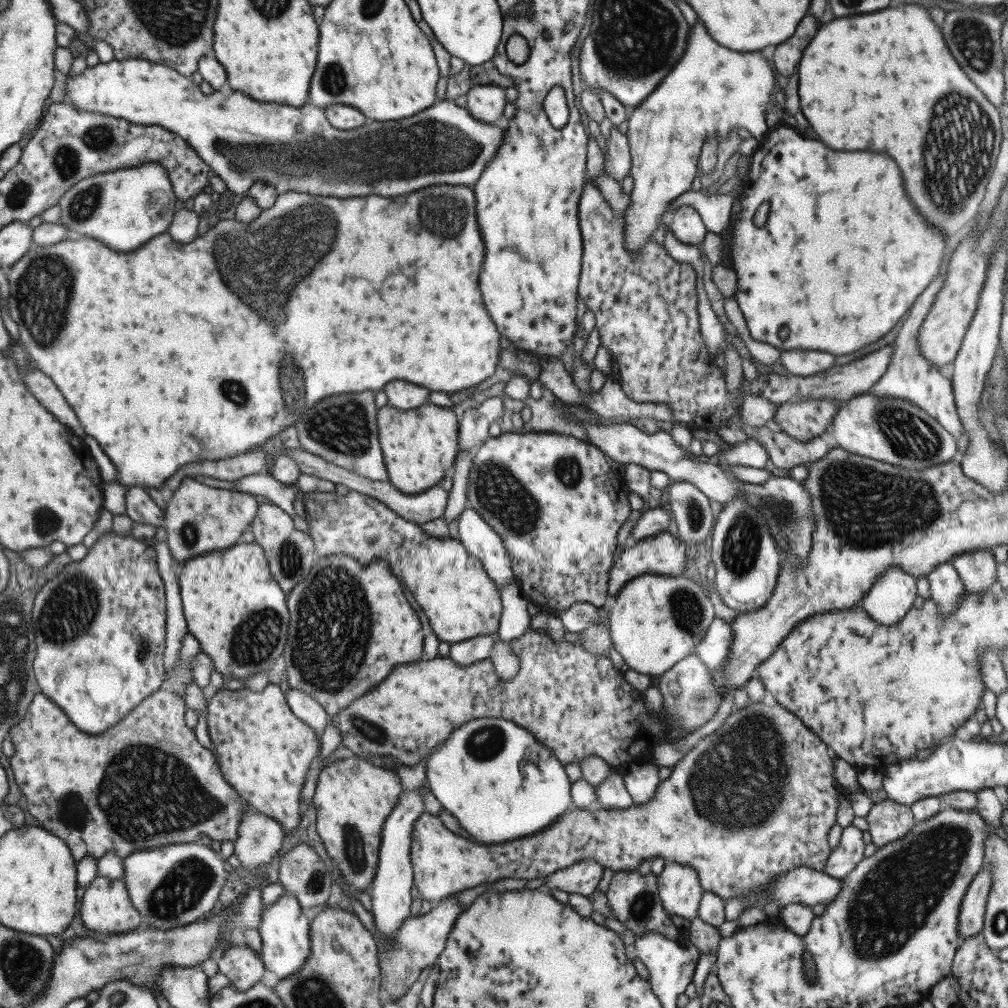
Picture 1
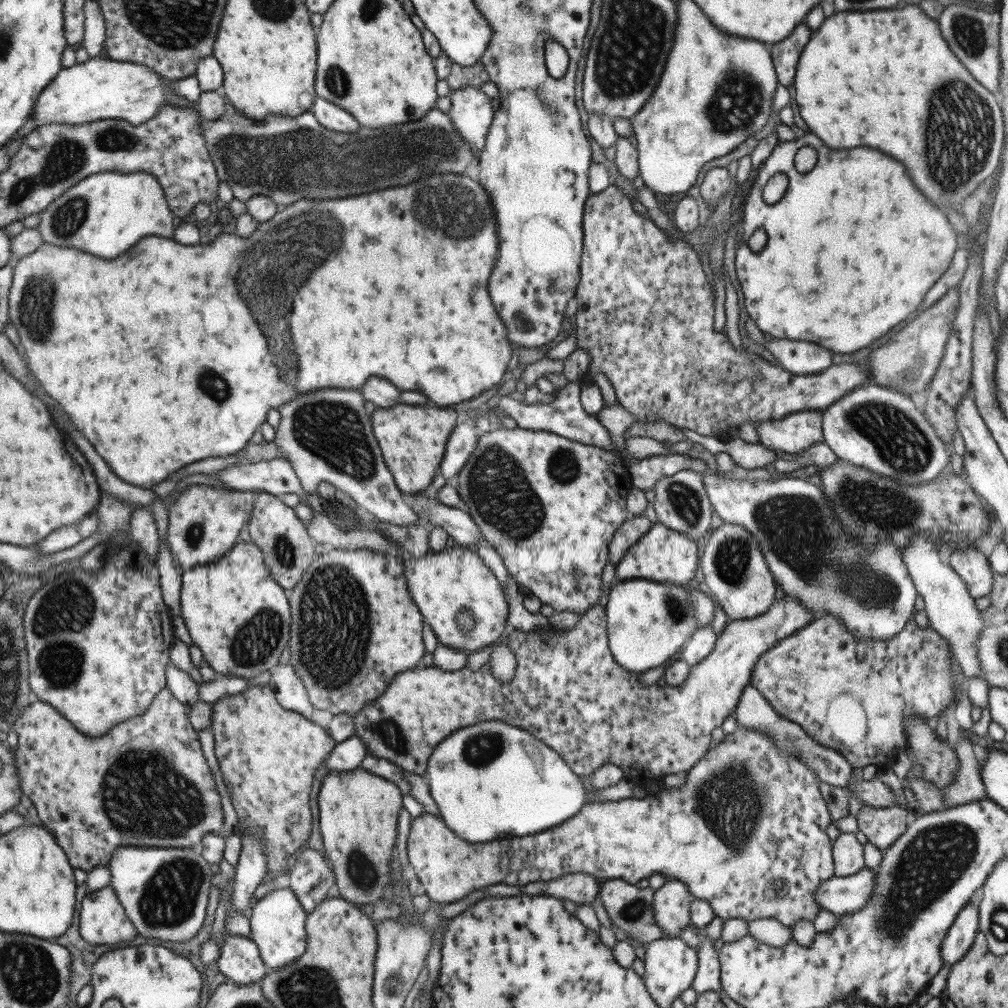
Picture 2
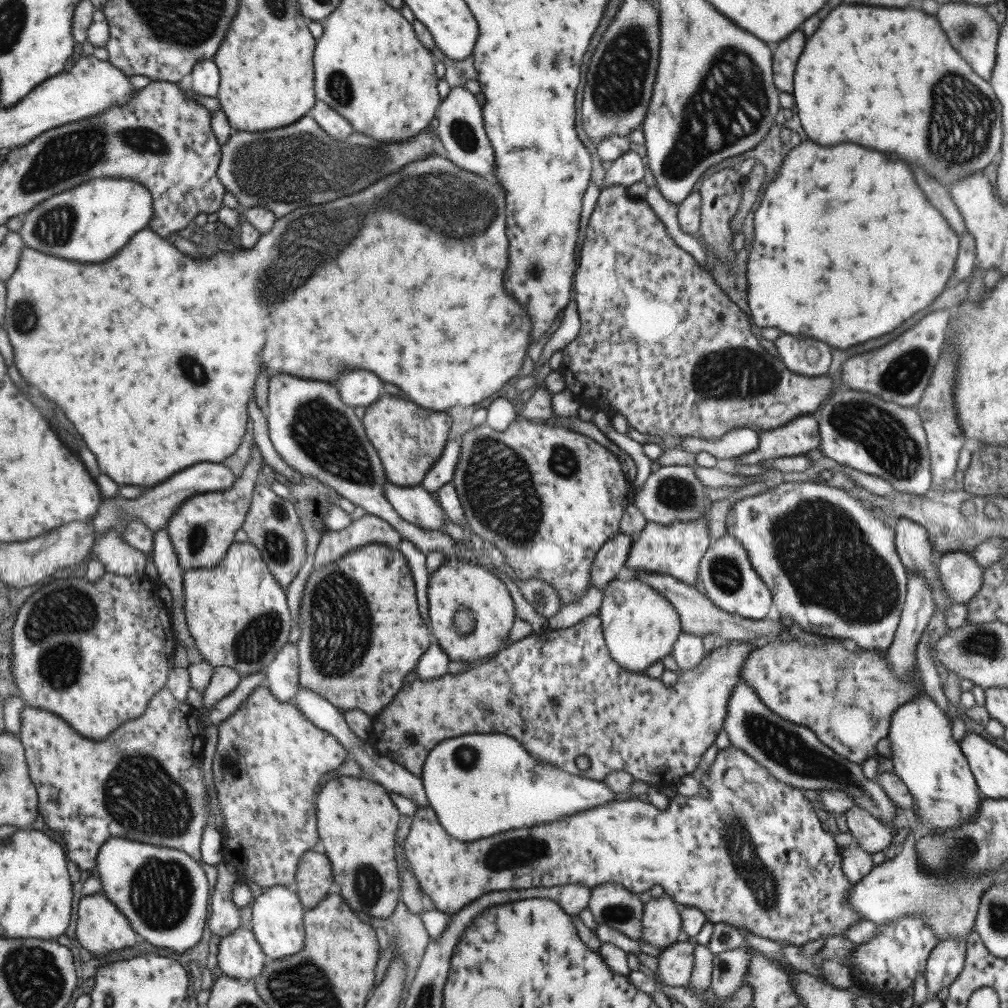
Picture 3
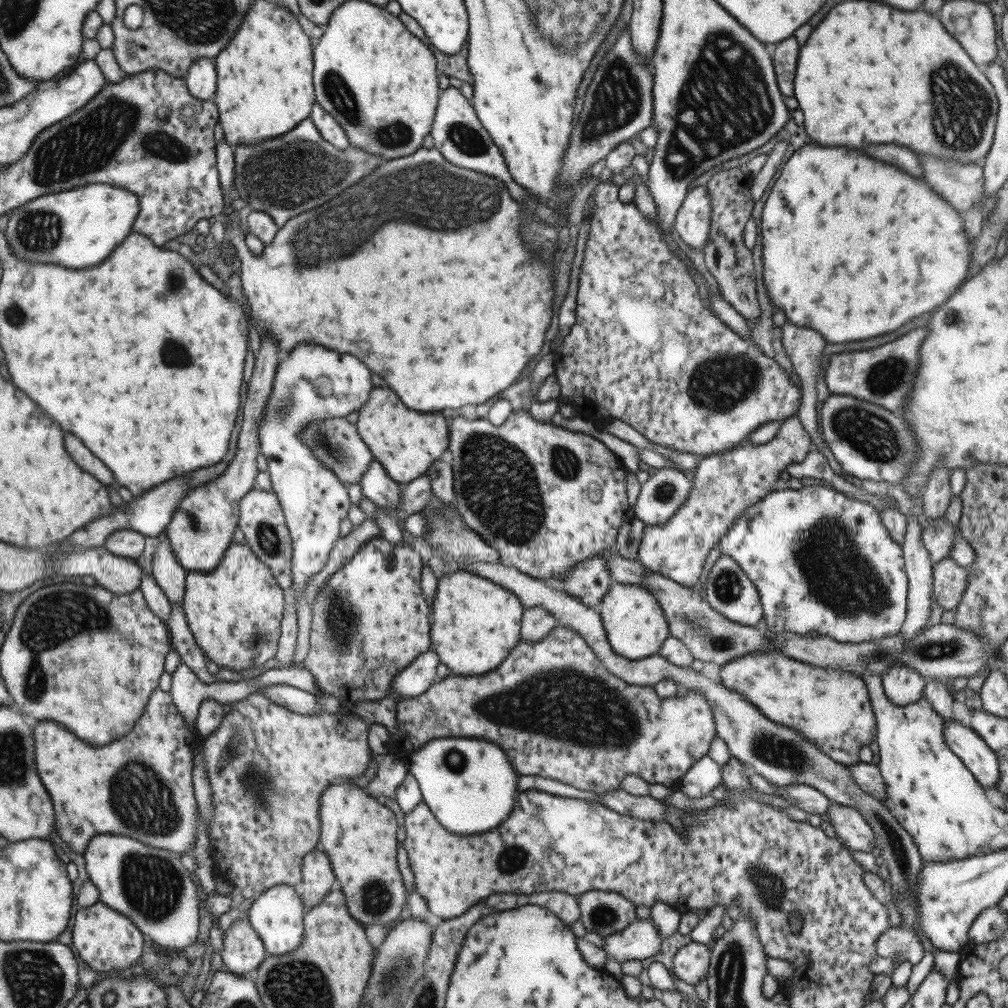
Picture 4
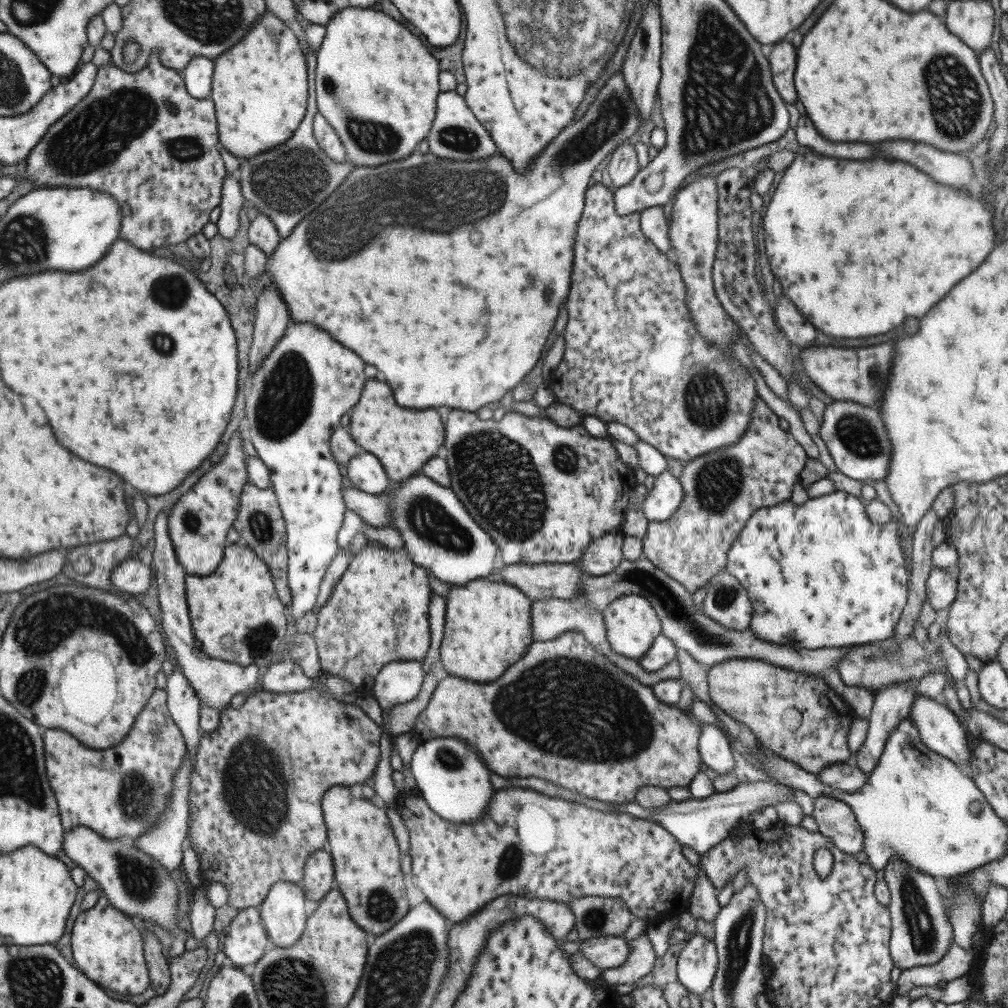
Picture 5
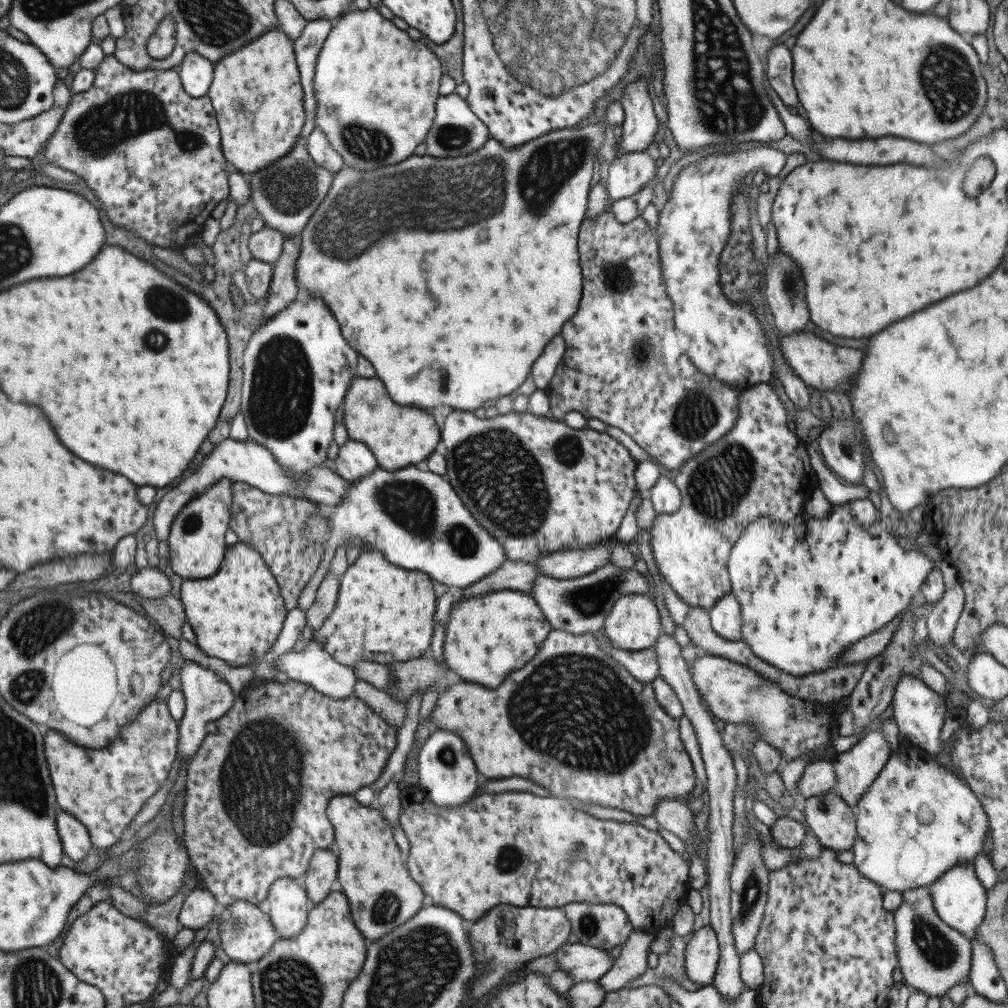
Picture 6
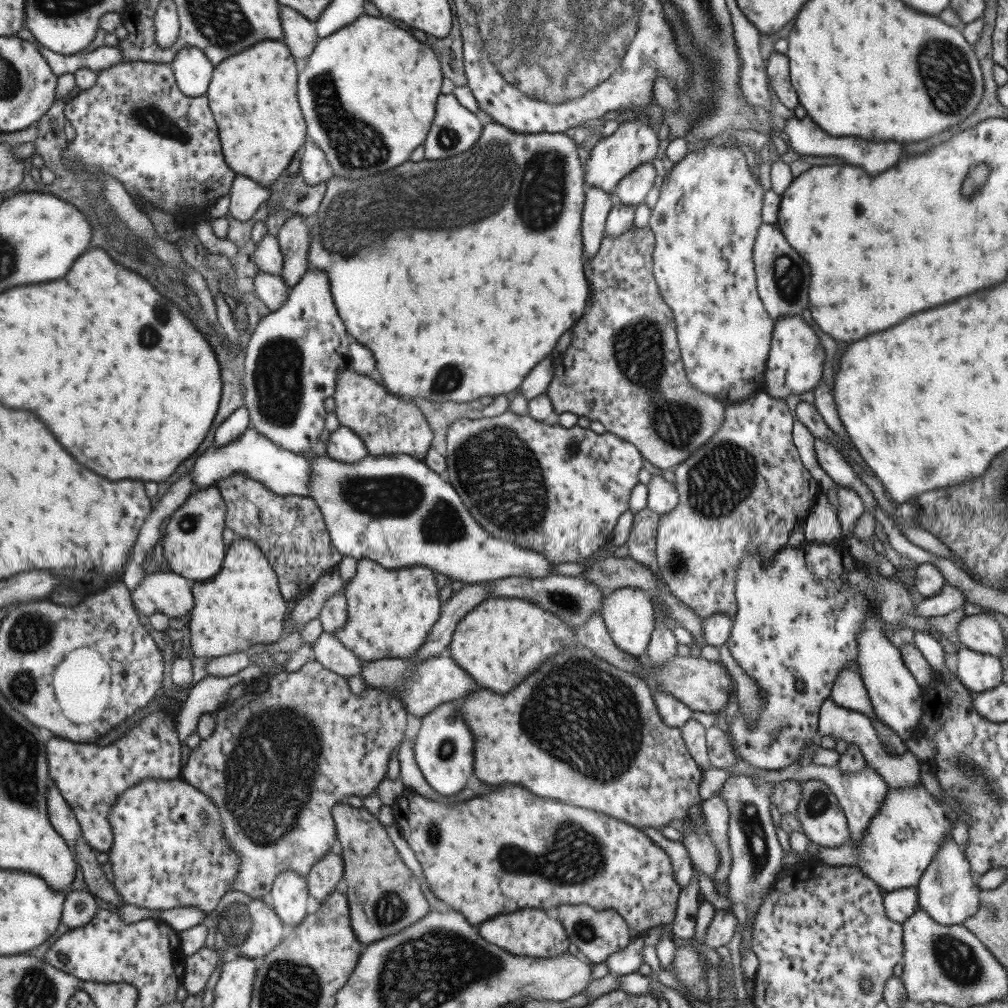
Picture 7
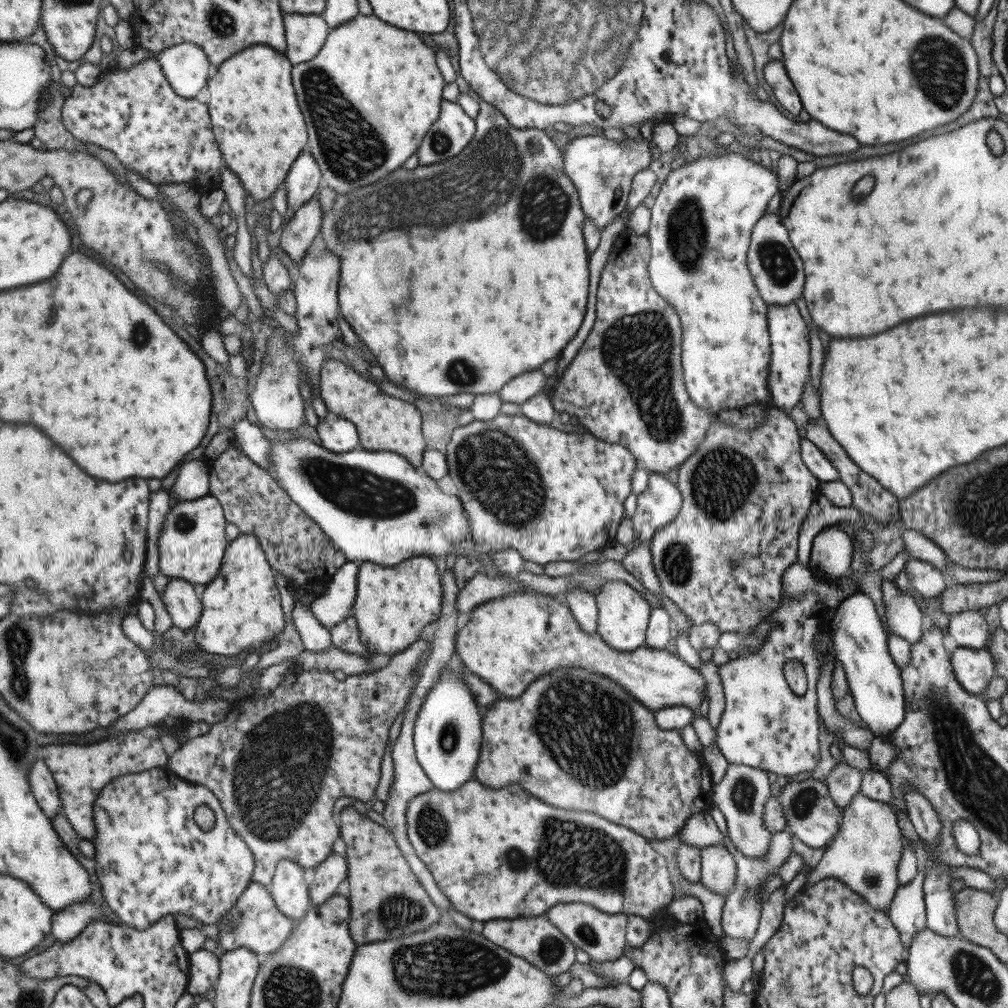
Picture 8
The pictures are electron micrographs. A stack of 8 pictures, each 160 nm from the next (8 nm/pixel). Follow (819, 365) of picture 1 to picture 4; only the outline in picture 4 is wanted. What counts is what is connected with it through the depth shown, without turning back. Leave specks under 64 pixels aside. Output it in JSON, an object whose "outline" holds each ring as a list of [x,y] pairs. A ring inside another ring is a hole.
{"outline":[[[786,320],[780,328],[781,347],[785,350],[785,353],[791,362],[791,370],[794,370],[795,374],[797,374],[797,378],[799,378],[799,382],[801,382],[801,402],[795,416],[803,425],[807,436],[809,437],[811,448],[824,456],[824,460],[826,460],[827,465],[829,465],[829,469],[833,471],[833,474],[835,474],[838,479],[848,482],[849,478],[843,478],[845,472],[840,468],[839,464],[837,464],[838,460],[835,460],[835,457],[829,450],[822,434],[817,431],[817,422],[815,421],[815,418],[817,418],[817,412],[815,412],[817,400],[815,382],[817,381],[820,372],[823,372],[821,371],[819,362],[821,362],[821,350],[823,350],[823,346],[825,346],[825,342],[823,342],[823,338],[821,338],[817,332],[807,330],[807,328],[799,328],[799,326],[793,324],[791,321]]]}

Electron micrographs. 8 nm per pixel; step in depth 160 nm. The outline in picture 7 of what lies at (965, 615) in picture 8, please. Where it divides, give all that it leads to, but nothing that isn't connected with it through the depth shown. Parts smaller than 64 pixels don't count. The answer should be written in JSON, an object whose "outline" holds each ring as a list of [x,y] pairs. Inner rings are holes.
{"outline":[[[990,613],[965,616],[956,626],[956,635],[961,646],[997,658],[1007,644]]]}

